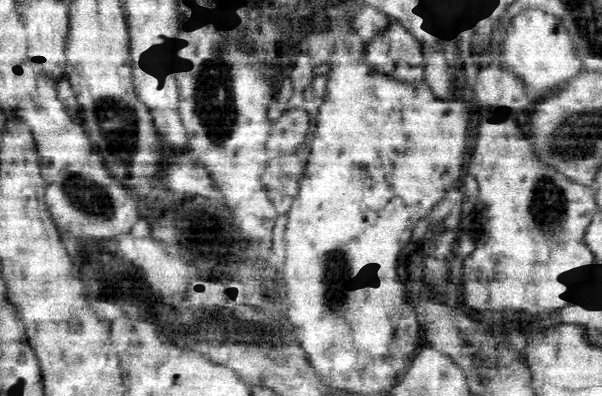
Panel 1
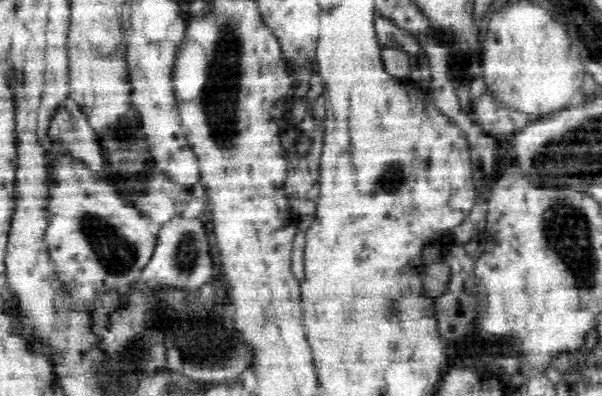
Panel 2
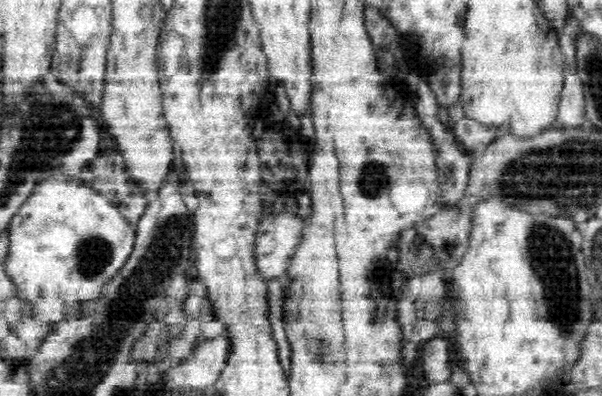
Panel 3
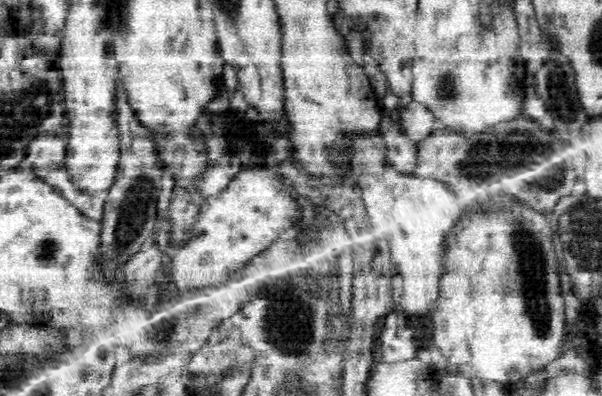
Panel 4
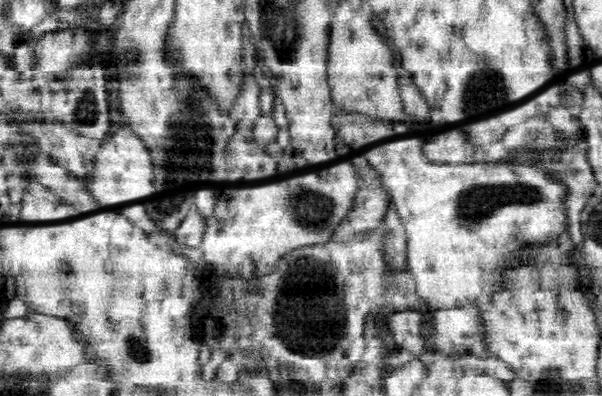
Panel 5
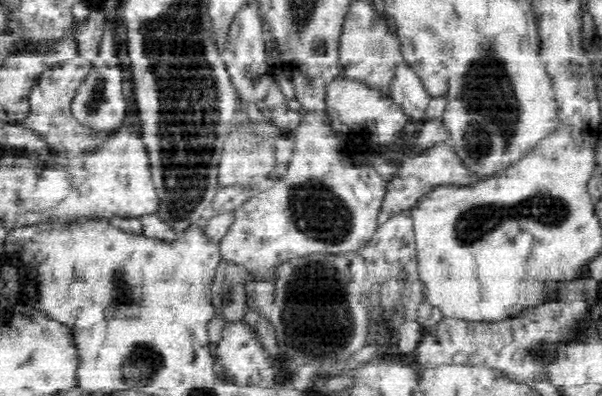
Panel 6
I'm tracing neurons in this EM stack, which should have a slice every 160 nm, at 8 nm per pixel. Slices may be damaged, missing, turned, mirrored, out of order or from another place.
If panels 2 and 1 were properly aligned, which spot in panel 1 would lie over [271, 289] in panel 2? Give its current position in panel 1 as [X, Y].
[255, 264]

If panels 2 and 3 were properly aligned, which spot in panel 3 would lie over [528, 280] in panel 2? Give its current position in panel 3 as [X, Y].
[502, 292]

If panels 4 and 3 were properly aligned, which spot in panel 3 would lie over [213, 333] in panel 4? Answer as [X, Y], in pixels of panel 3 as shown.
[241, 350]

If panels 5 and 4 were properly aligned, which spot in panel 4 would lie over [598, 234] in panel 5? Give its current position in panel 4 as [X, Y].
[576, 239]

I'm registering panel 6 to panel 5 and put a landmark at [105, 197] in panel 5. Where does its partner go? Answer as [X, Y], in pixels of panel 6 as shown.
[109, 186]

